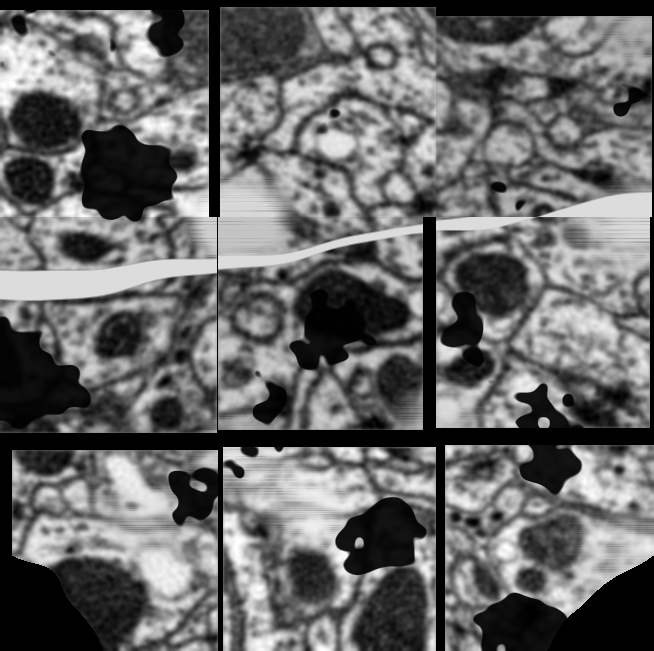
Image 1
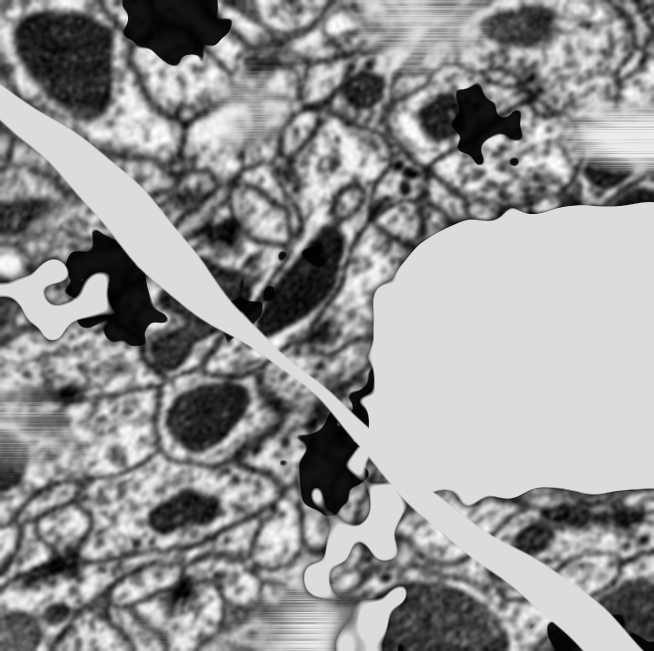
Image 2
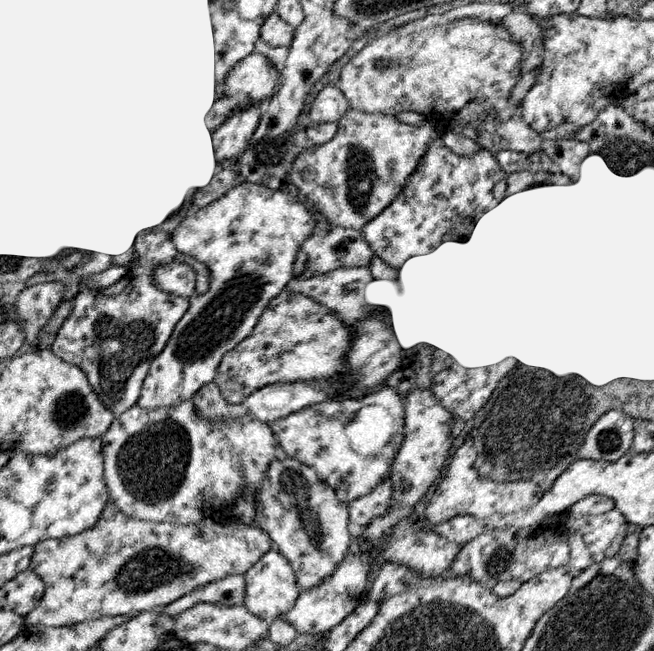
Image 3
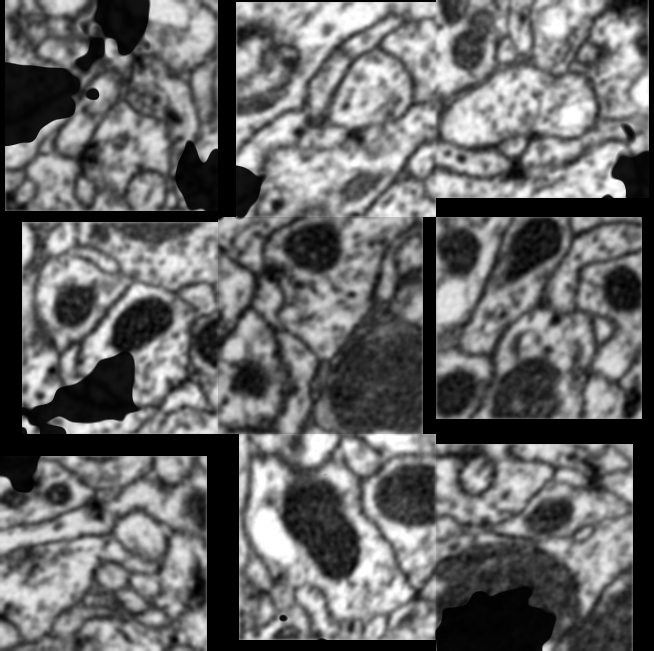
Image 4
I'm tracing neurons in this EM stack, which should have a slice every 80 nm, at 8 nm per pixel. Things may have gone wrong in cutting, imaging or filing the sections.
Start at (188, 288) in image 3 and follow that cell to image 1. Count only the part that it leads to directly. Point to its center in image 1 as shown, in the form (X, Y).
(331, 411)

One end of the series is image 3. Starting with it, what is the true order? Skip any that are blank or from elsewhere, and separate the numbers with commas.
3, 2, 1, 4

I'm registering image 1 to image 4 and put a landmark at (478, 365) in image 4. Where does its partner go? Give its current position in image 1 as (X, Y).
(467, 284)

